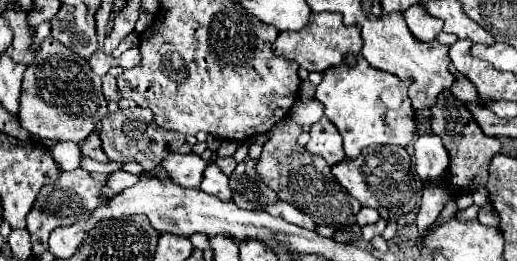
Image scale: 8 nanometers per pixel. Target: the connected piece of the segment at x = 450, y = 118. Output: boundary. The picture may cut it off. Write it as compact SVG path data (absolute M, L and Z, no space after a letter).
M446 90L446 94L440 94L438 102L430 110L432 110L432 132L442 138L442 142L444 142L448 154L450 154L450 166L448 166L448 178L446 178L448 202L442 208L438 220L430 226L430 230L432 230L436 226L440 226L442 222L448 222L454 216L454 212L458 210L456 196L474 194L480 186L486 186L486 182L488 182L488 164L490 164L490 158L500 152L500 142L492 136L486 136L478 128L478 124L474 122L474 118L470 118L470 112L466 110L466 104L456 100L450 94L450 90Z

